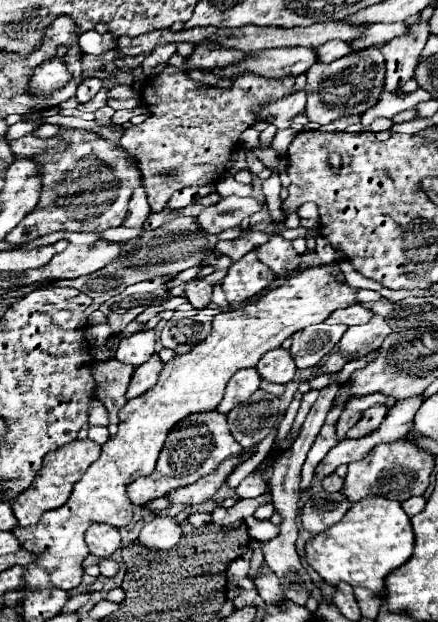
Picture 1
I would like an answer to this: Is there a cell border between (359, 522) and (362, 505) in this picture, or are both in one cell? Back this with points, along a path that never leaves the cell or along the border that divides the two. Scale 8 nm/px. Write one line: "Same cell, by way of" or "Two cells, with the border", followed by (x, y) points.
Same cell, by way of (357, 513)

